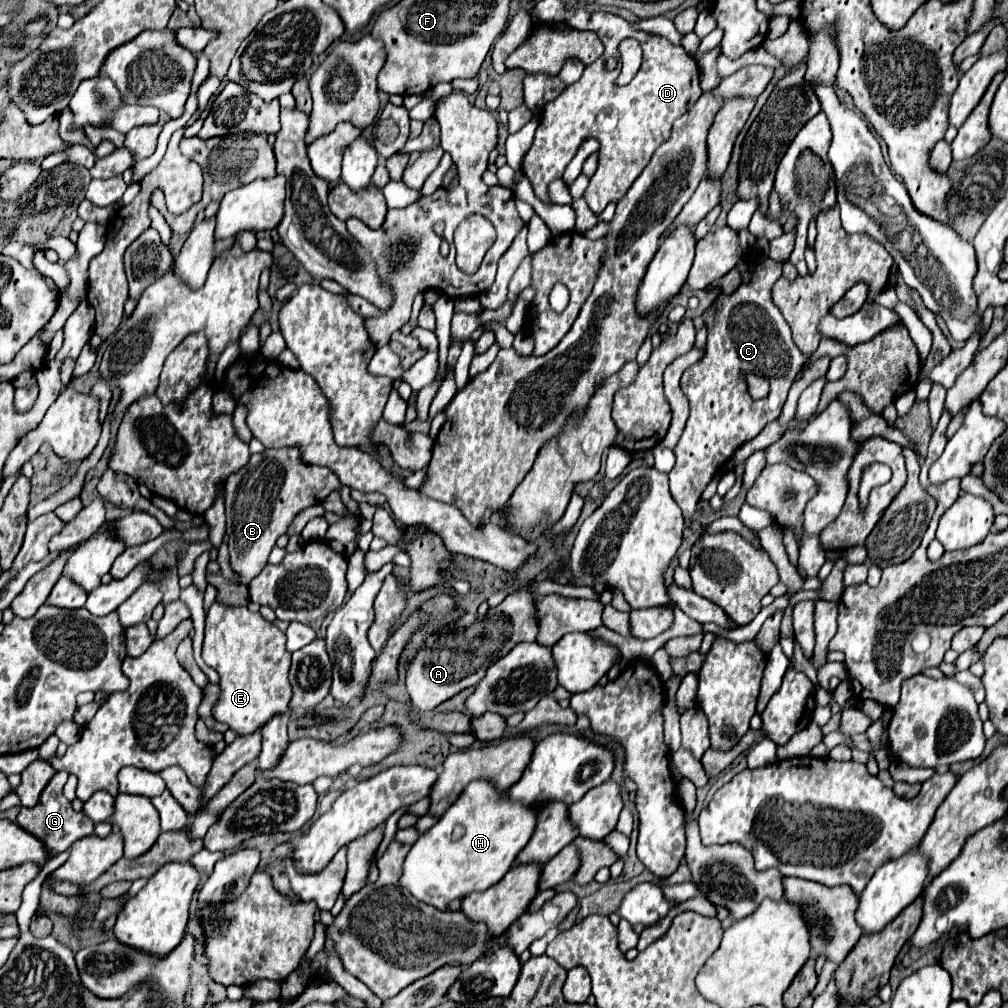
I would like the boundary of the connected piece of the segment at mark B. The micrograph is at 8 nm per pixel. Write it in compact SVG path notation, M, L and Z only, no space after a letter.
M298 447L290 449L266 449L260 455L252 455L248 465L242 467L238 473L230 475L226 481L226 521L228 521L228 549L230 549L230 567L238 575L238 585L250 585L250 581L264 569L276 539L286 533L286 527L292 519L306 507L322 503L330 493L340 493L342 485L338 477L324 467L304 465L298 457Z

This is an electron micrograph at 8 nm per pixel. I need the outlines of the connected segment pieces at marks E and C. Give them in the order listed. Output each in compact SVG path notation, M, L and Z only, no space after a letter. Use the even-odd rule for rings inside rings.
M214 603L206 617L206 637L202 659L220 675L220 697L212 707L216 721L226 723L238 735L258 731L268 717L286 713L292 699L288 681L290 653L284 647L286 635L264 621L260 613L250 613L246 607L226 607Z
M764 259L762 271L754 271L750 283L742 283L732 295L720 295L712 303L712 307L704 313L704 321L708 323L708 351L706 351L704 359L698 361L696 365L688 367L680 379L680 387L684 391L684 395L688 395L688 401L690 401L690 419L686 423L686 429L684 429L680 441L674 447L676 465L670 471L670 493L672 493L674 501L678 503L678 507L682 509L686 519L692 517L692 513L696 511L700 493L710 483L714 473L734 455L734 451L742 443L754 439L768 423L772 423L780 417L790 385L794 383L796 375L806 365L806 361L810 359L810 355L800 353L800 349L794 345L788 323L784 321L778 307L772 303L770 291L774 287L774 283L780 279L780 275L782 275L782 263ZM748 373L754 373L754 375L770 381L770 393L764 399L754 401L750 397L748 385L744 381L744 375L748 375Z

